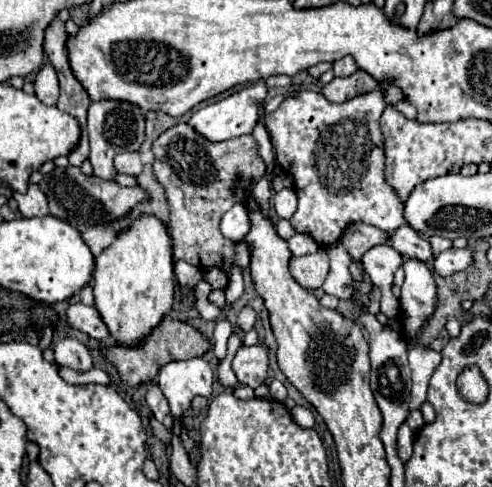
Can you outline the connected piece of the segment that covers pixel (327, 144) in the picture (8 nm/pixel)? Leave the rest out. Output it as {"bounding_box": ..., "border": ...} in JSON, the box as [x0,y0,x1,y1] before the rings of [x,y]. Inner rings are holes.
{"bounding_box":[264,80,406,246],"border":[[[378,80],[378,88],[372,90],[372,92],[366,92],[364,96],[356,96],[352,100],[346,100],[342,104],[332,104],[328,102],[320,92],[300,92],[298,96],[294,98],[286,98],[274,112],[266,114],[264,116],[264,126],[270,134],[270,140],[272,140],[272,146],[274,146],[274,152],[276,152],[276,160],[278,164],[290,172],[294,176],[294,190],[298,194],[298,210],[296,214],[290,218],[292,222],[292,228],[296,232],[302,232],[302,234],[310,234],[320,246],[328,246],[328,244],[334,244],[340,236],[342,236],[342,230],[350,224],[350,222],[366,222],[366,224],[372,224],[384,232],[394,232],[396,228],[400,228],[406,220],[404,220],[404,204],[400,202],[400,198],[396,196],[396,192],[386,184],[384,180],[384,138],[382,138],[382,132],[380,132],[380,116],[386,108],[386,102],[384,102],[384,92],[392,86],[390,80]]]}

